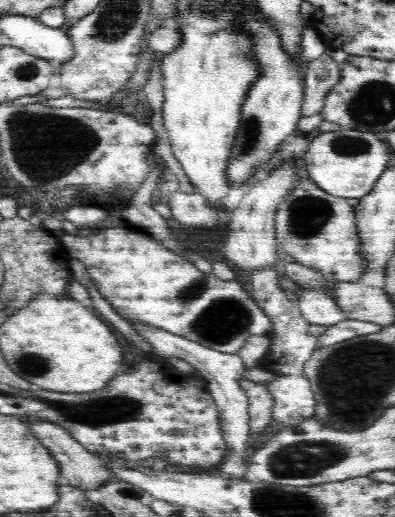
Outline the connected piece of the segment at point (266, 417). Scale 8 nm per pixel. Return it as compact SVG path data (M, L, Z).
M242 378L239 381L240 387L246 393L249 400L248 414L250 414L250 437L248 447L252 452L252 444L260 437L266 426L270 425L272 419L271 411L275 403L270 396L270 390L265 382L254 382Z

